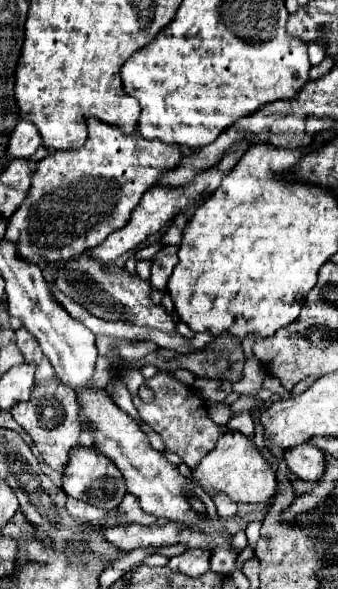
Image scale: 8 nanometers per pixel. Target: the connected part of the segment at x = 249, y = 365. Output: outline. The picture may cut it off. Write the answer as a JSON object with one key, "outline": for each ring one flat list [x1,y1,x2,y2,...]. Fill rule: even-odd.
{"outline":[[255,357,246,360,243,376,241,380,232,384,232,391,255,398,266,376,262,374,266,374,266,371]]}

